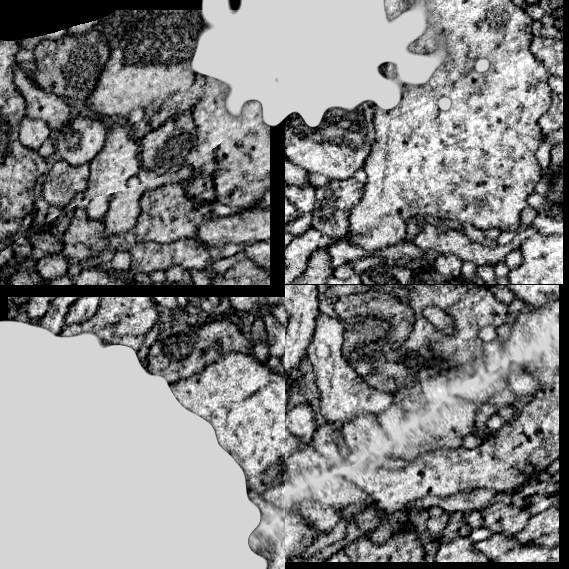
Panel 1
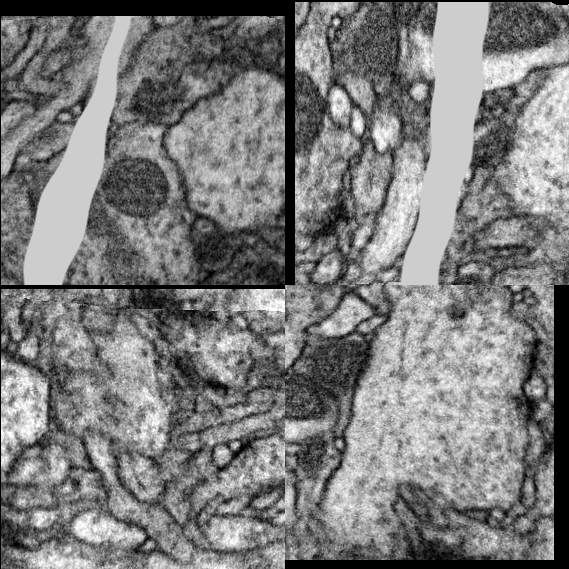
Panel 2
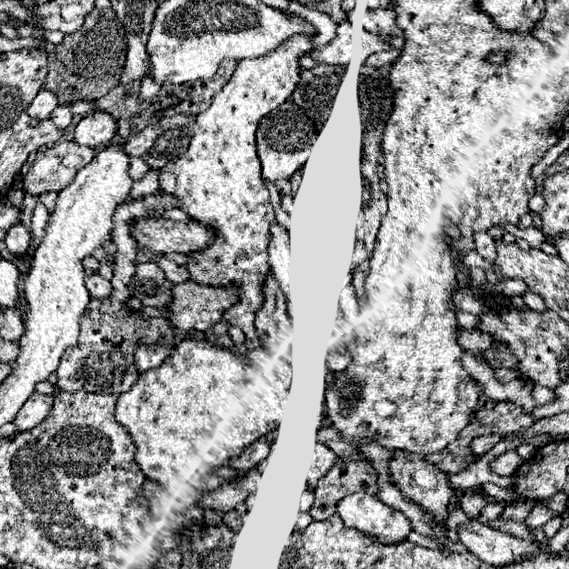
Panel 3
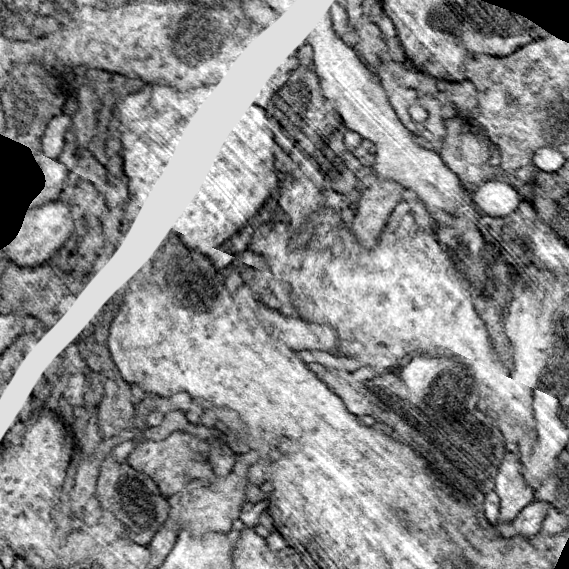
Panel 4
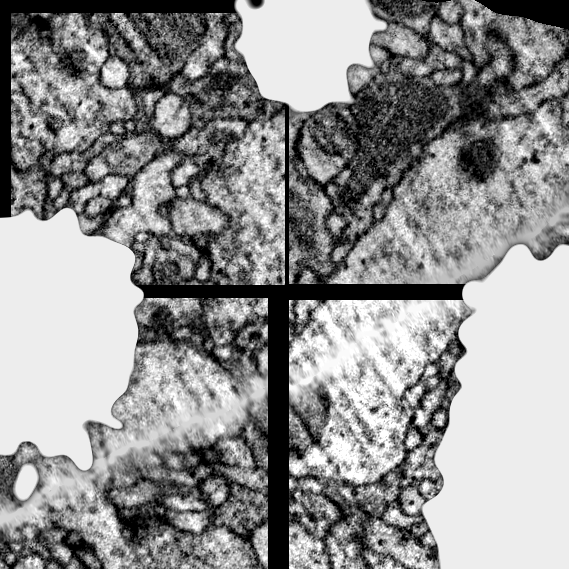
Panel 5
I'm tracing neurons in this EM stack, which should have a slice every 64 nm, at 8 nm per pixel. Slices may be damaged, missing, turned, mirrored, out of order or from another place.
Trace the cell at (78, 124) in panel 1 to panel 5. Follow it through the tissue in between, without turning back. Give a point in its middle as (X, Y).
(172, 119)

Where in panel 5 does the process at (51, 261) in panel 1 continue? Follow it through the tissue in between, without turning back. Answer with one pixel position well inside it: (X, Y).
(98, 206)

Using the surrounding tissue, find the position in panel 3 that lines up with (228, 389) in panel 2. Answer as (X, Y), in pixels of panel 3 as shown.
(537, 384)

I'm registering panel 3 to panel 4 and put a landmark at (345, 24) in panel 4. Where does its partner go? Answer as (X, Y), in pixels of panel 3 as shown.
(0, 362)

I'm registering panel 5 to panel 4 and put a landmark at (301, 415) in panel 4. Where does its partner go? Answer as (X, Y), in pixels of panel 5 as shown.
(388, 271)

